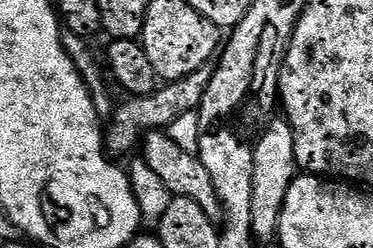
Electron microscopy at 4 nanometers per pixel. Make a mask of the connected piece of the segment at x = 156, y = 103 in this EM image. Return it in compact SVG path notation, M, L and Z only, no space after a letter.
M212 60L206 65L202 65L200 69L195 70L194 73L188 74L176 82L167 82L150 94L125 98L126 101L113 110L113 119L108 121L110 122L109 125L107 122L104 129L104 145L107 154L112 157L124 155L135 146L137 148L149 132L169 128L169 124L178 117L188 113L193 114L200 108L202 97L205 95L211 79L215 76L217 68L217 62Z

